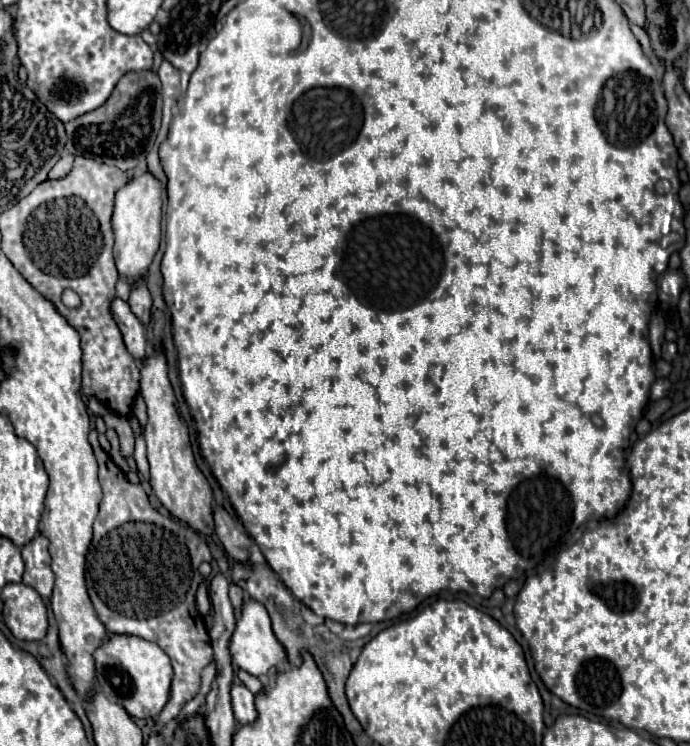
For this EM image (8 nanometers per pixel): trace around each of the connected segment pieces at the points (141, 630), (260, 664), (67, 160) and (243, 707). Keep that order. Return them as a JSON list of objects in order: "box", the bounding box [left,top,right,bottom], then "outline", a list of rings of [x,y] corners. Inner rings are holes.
[{"box":[85,430,213,724],"outline":[[[95,430],[89,432],[89,442],[99,464],[99,484],[103,488],[93,542],[87,552],[85,582],[89,598],[107,632],[141,636],[159,644],[171,658],[175,680],[171,682],[169,702],[159,716],[159,722],[165,724],[199,692],[201,670],[213,660],[205,620],[195,606],[195,592],[205,582],[199,574],[199,564],[203,560],[211,562],[213,556],[203,536],[151,508],[143,486],[131,484],[109,454],[101,450]],[[189,544],[195,544],[195,562],[189,556]]]},{"box":[231,600,287,676],"outline":[[[245,600],[243,610],[241,610],[241,620],[235,626],[235,632],[231,636],[231,656],[233,656],[233,664],[239,666],[241,670],[249,672],[251,676],[267,676],[269,672],[275,672],[277,664],[287,664],[287,652],[281,646],[281,642],[277,640],[277,636],[273,634],[271,628],[271,620],[269,614],[265,610],[263,604],[253,602],[253,600]]]},{"box":[49,154,73,178],"outline":[[[65,154],[65,156],[53,166],[53,170],[49,172],[49,178],[61,178],[61,176],[65,176],[65,174],[71,170],[71,166],[73,166],[73,154]]]},{"box":[231,684,257,726],"outline":[[[235,684],[231,688],[231,698],[233,698],[233,712],[235,712],[235,720],[239,726],[251,724],[257,720],[257,708],[255,708],[255,696],[243,686],[243,684]]]}]

